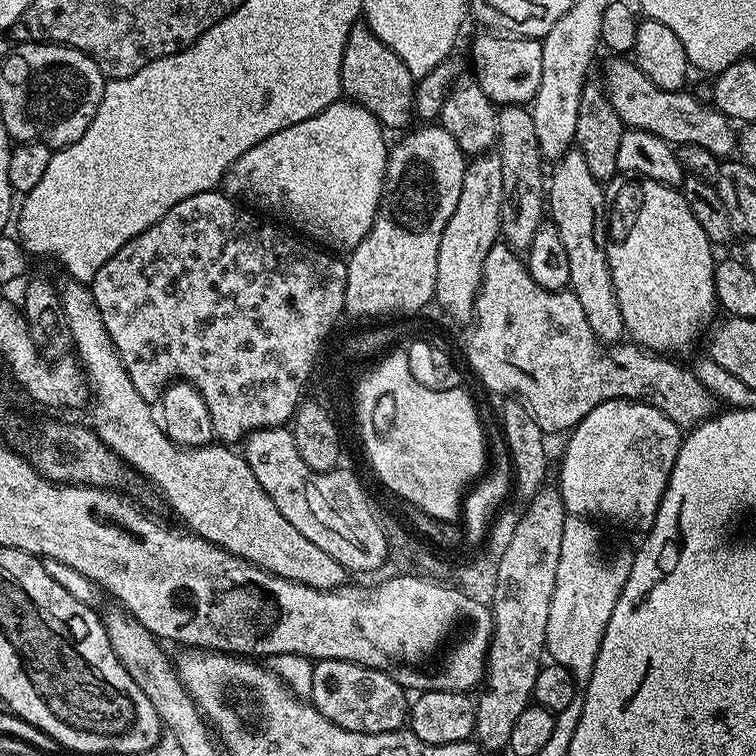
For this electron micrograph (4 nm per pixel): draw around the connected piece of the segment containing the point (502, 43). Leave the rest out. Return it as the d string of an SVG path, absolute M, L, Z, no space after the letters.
M482 34L486 36L480 36L472 44L472 62L470 58L470 64L476 67L476 73L474 73L474 79L477 84L482 86L482 90L486 94L486 98L490 98L493 104L497 106L524 106L538 94L538 82L542 82L542 43L539 39L525 39L523 36L515 36L509 34Z

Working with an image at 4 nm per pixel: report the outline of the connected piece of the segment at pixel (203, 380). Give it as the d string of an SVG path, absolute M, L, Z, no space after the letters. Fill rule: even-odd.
M213 190L194 194L194 198L178 202L174 210L167 212L158 223L147 228L142 234L138 234L138 238L126 242L126 246L122 246L118 254L114 254L114 258L106 262L102 270L98 270L90 285L94 302L98 302L98 314L102 314L102 322L106 322L106 334L110 334L122 366L126 374L130 374L134 390L138 390L138 394L142 394L144 400L156 402L164 393L164 389L173 382L194 385L206 402L206 410L210 410L213 437L228 446L239 445L248 433L257 432L260 428L279 428L291 421L293 414L296 413L296 405L305 395L304 383L313 375L317 357L325 347L324 339L327 338L328 331L335 326L336 319L344 312L347 263L339 255L321 250L305 242L299 235L275 226L280 227L261 218L255 211L241 206L232 197L225 196L223 191Z

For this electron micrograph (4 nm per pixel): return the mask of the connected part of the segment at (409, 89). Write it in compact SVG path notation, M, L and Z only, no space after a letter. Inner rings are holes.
M357 22L346 38L346 50L342 54L340 86L343 95L353 104L360 104L385 129L404 128L414 120L414 106L417 81L406 70L406 62L394 54L368 29L367 23Z

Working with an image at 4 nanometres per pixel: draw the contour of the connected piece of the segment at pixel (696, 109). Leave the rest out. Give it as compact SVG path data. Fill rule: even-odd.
M612 58L604 68L602 83L610 106L614 106L614 114L618 114L629 129L648 131L671 146L702 146L719 158L731 157L737 151L738 132L733 121L711 103L695 100L688 90L667 92L654 86L654 82L650 82L650 78L646 78L631 59Z

